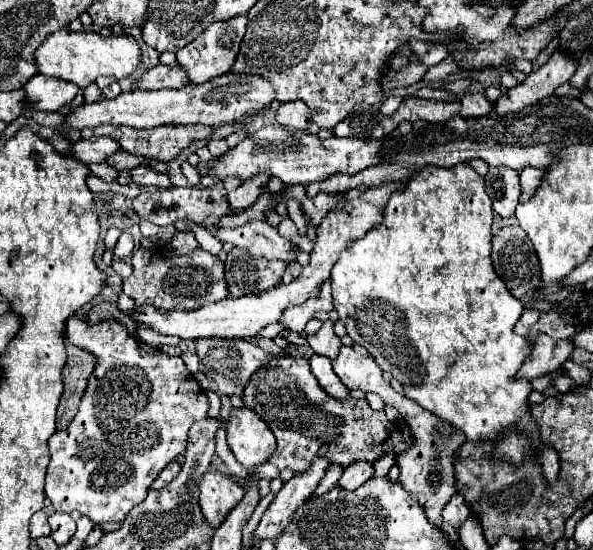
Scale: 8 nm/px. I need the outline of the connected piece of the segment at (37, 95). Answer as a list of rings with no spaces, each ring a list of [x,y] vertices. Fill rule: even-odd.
[[[44,75],[32,77],[32,81],[28,81],[24,89],[28,93],[28,101],[32,103],[32,107],[40,111],[58,111],[66,103],[70,103],[80,91],[80,87],[72,85],[70,81],[60,81]]]

